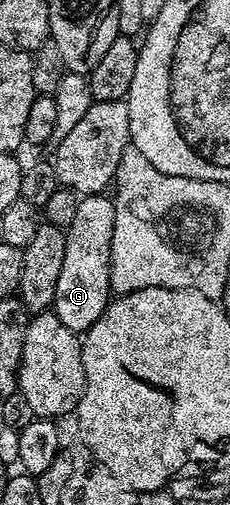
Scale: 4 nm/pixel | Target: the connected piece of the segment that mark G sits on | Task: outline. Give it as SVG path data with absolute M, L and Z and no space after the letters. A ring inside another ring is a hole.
M105 193L83 197L76 208L72 224L65 227L64 265L60 280L56 280L56 296L52 313L64 328L85 332L105 312L112 301L110 288L110 245L112 228L116 224L116 208Z

